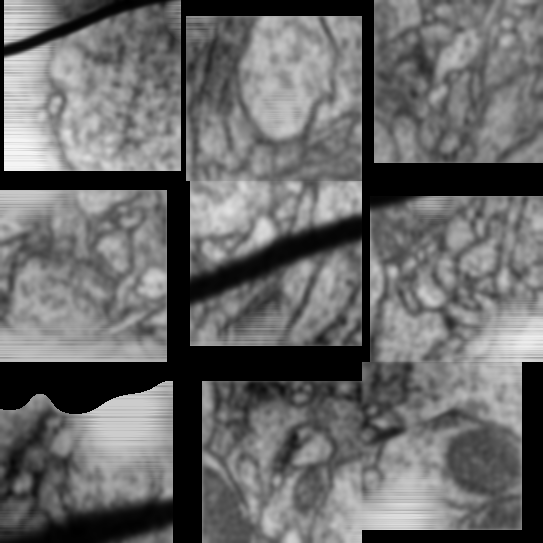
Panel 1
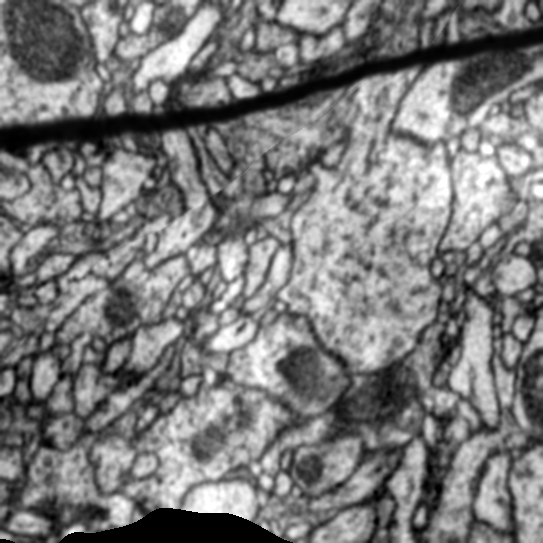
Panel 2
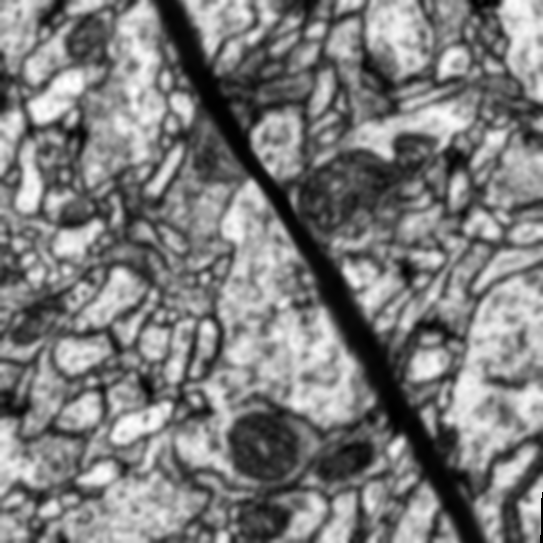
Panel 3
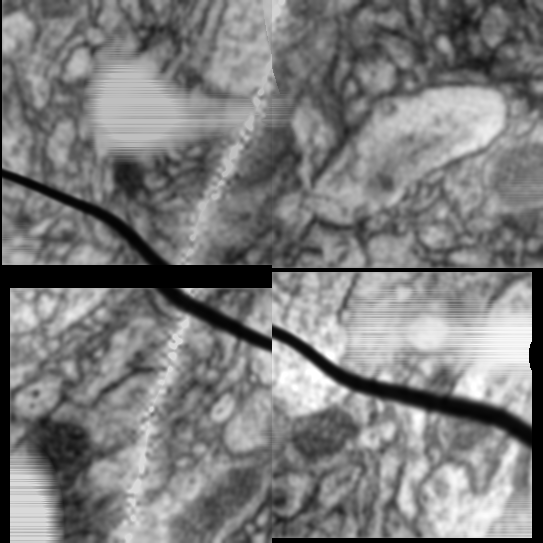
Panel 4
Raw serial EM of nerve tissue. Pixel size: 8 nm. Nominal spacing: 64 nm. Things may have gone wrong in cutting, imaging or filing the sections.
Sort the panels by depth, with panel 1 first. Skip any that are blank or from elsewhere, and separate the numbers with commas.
1, 3, 2, 4

